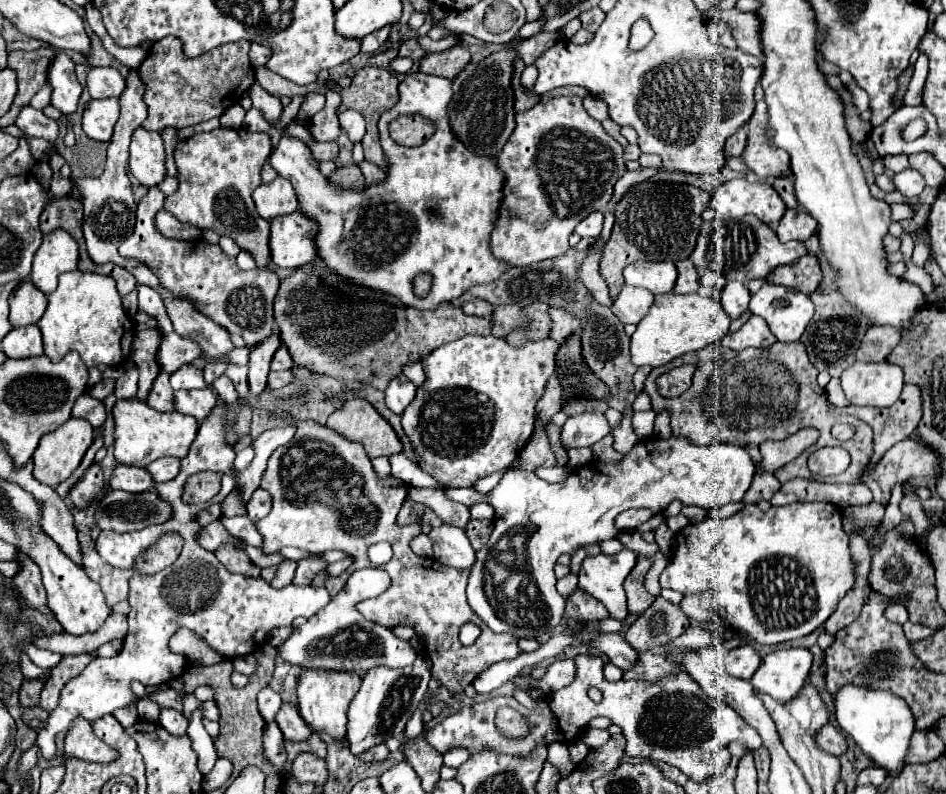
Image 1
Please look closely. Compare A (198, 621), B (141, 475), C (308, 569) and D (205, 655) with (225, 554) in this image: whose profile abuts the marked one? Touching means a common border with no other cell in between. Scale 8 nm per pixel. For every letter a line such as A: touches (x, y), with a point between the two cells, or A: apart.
A: touches (230, 570)
B: apart
C: apart
D: apart

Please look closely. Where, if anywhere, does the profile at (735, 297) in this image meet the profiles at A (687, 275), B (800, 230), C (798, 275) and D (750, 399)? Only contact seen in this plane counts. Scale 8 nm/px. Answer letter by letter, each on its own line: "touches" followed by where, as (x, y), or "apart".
A: apart
B: apart
C: apart
D: apart

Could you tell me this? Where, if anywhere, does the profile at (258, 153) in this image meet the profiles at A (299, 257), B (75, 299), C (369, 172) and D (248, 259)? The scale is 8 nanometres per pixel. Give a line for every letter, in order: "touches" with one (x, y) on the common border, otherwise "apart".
A: touches (268, 241)
B: apart
C: apart
D: touches (252, 255)

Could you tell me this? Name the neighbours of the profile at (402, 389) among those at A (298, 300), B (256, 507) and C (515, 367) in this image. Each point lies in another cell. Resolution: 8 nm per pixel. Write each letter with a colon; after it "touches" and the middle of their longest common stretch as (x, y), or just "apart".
A: touches (391, 379)
B: apart
C: touches (410, 402)

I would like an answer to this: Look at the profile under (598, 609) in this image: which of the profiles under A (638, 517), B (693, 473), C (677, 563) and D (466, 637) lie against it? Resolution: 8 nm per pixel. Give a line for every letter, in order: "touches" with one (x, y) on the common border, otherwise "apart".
A: apart
B: touches (565, 608)
C: apart
D: apart

